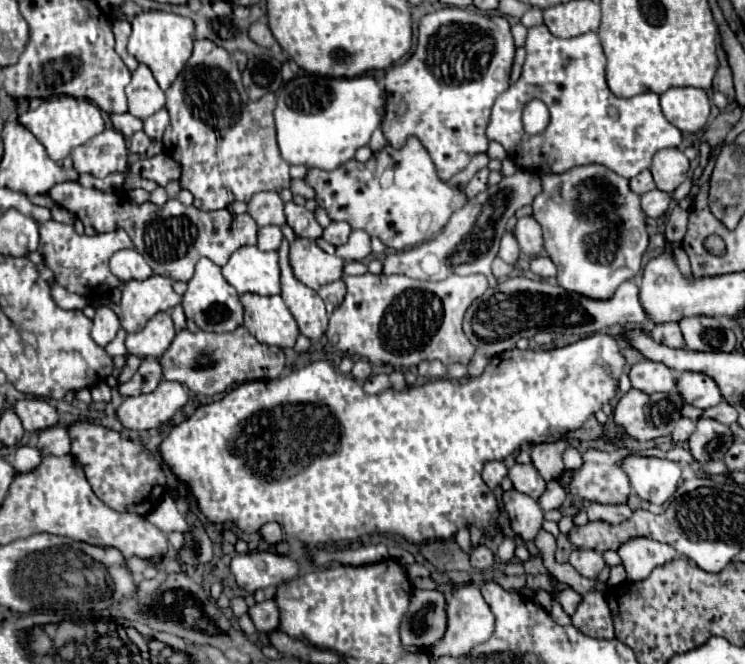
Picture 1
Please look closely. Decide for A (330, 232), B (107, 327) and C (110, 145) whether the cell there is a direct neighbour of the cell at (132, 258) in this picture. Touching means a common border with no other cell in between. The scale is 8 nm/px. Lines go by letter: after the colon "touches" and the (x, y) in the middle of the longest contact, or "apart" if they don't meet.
A: apart
B: apart
C: apart

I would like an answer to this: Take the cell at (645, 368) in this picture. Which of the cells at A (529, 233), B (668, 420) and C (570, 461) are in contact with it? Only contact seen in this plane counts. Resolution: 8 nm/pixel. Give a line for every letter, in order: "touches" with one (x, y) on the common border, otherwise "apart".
A: apart
B: touches (652, 392)
C: apart

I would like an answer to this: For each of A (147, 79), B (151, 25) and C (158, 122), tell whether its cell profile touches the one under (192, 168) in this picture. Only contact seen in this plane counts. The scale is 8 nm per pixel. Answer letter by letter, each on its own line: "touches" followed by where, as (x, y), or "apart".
A: touches (164, 99)
B: touches (182, 68)
C: touches (168, 123)

